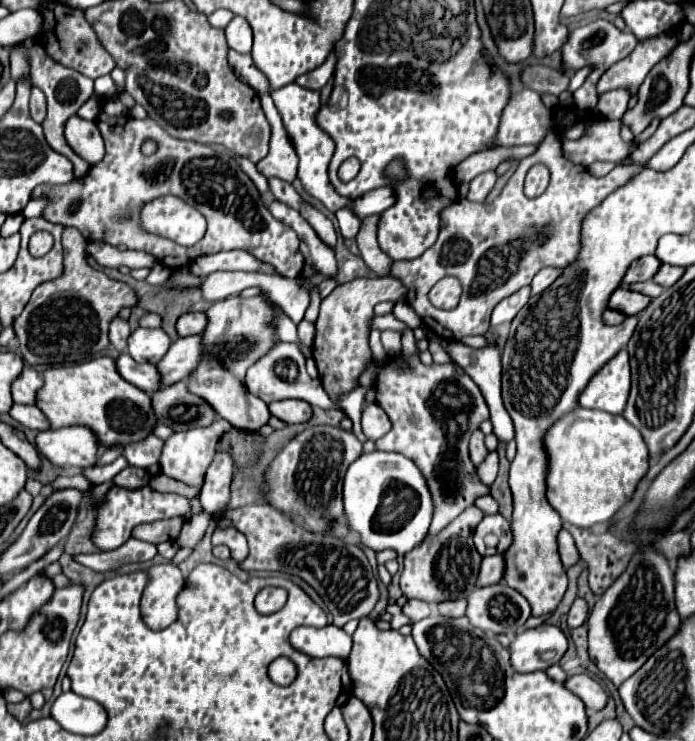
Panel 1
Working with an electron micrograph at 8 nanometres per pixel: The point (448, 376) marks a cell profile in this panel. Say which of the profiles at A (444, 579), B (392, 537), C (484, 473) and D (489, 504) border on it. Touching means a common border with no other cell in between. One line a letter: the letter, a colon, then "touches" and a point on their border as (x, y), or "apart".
A: touches (451, 521)
B: touches (423, 476)
C: touches (479, 479)
D: touches (480, 496)

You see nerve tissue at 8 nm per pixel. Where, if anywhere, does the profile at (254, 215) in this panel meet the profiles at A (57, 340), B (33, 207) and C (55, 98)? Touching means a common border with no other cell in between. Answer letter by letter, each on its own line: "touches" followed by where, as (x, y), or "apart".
A: touches (78, 231)
B: touches (40, 199)
C: touches (83, 173)

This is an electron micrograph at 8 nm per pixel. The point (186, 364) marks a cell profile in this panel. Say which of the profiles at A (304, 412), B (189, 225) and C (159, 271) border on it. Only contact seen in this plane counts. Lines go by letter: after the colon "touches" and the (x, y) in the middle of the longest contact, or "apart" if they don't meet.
A: apart
B: apart
C: apart

